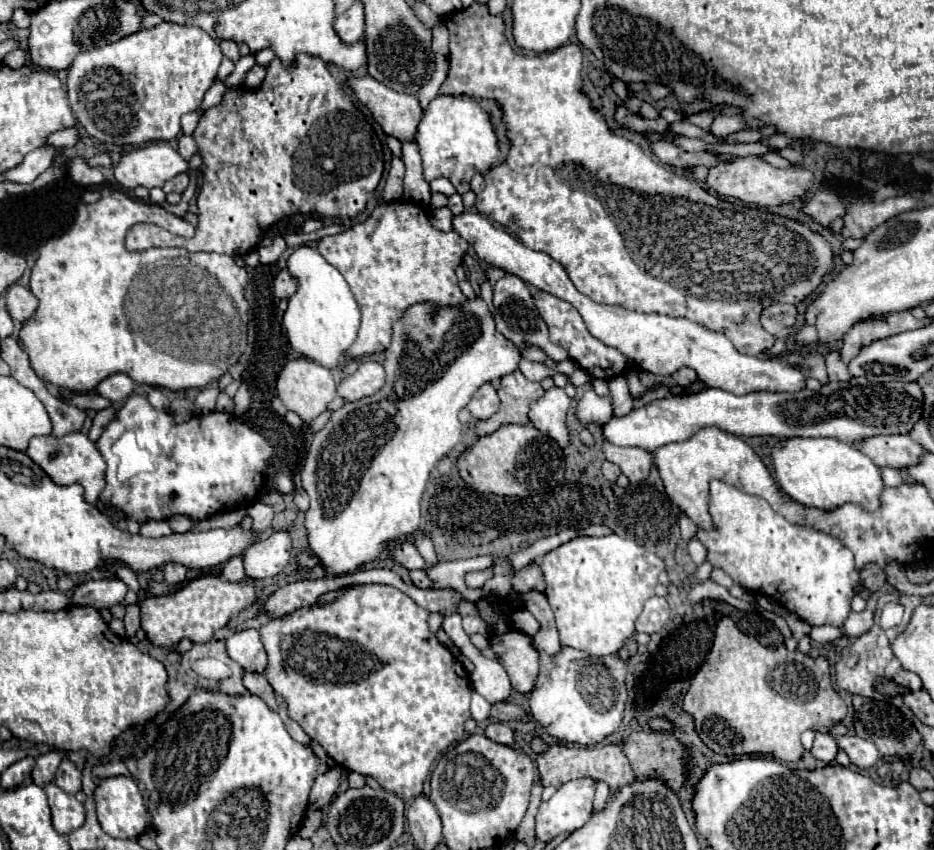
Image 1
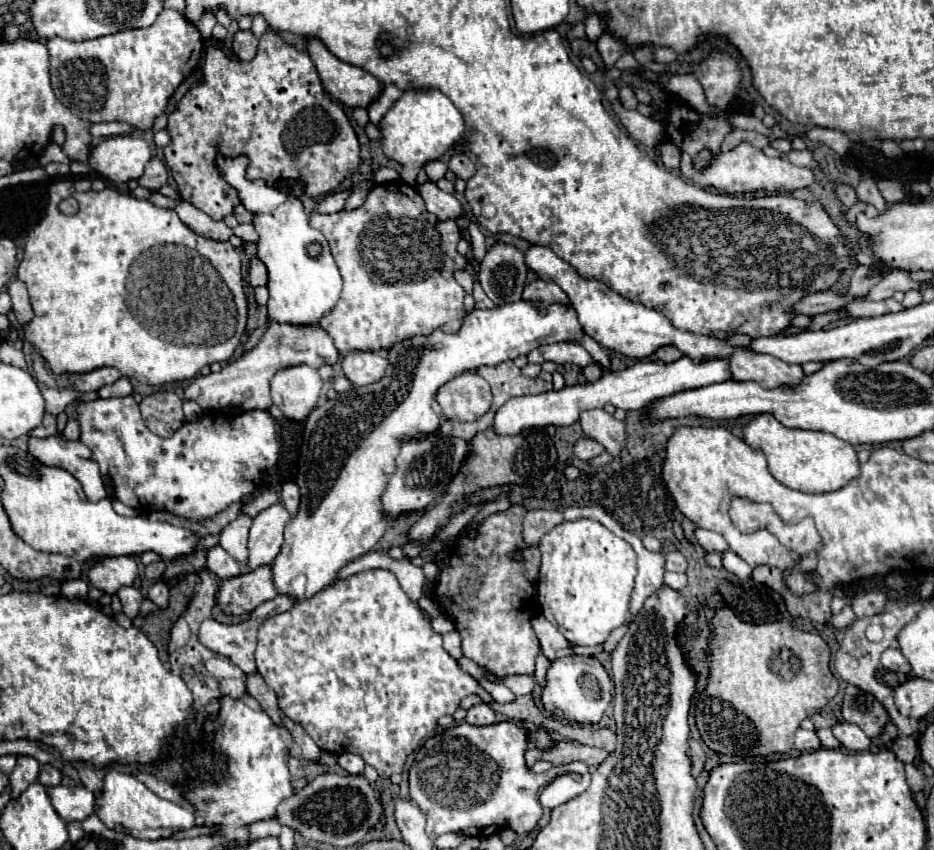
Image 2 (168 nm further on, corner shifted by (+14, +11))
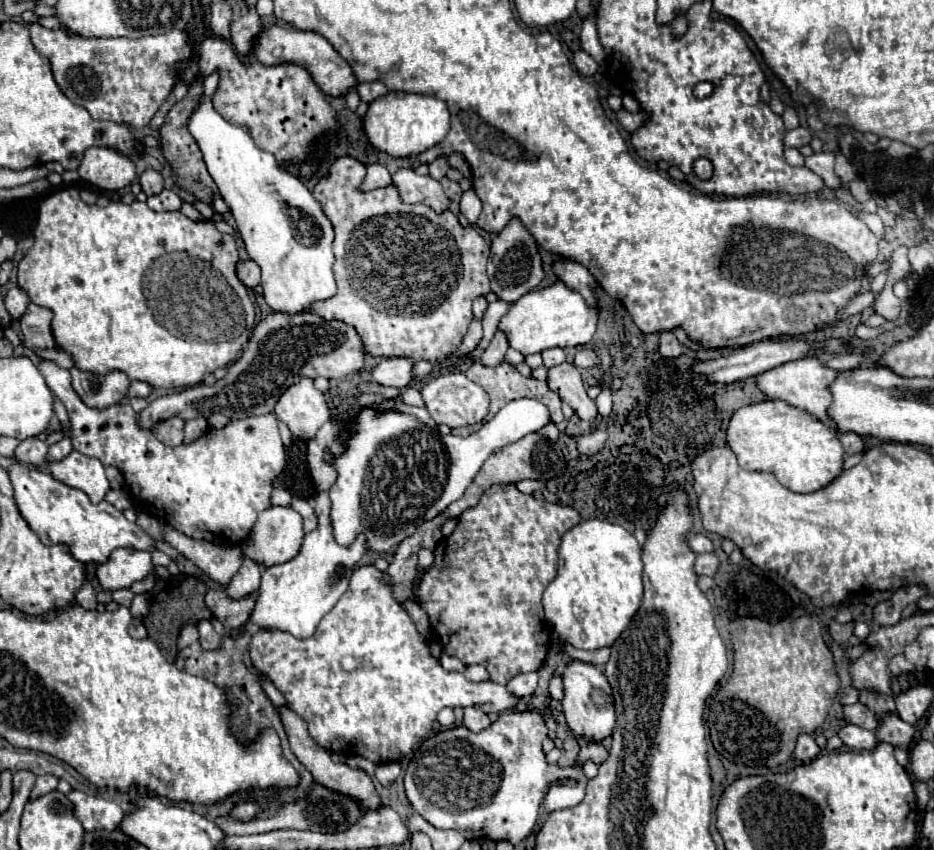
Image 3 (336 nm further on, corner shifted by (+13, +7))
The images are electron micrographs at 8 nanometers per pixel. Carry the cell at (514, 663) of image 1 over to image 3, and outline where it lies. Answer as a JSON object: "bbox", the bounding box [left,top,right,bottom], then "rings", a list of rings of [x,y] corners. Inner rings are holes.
{"bbox":[416,485,580,685],"rings":[[[492,485],[480,503],[458,517],[458,525],[450,537],[444,537],[434,549],[434,563],[424,571],[416,589],[416,601],[428,613],[434,635],[442,651],[458,657],[464,665],[484,665],[490,679],[506,685],[520,673],[538,671],[546,659],[546,643],[550,647],[552,629],[542,609],[542,593],[558,571],[558,545],[562,533],[580,523],[574,507],[548,503],[526,495],[516,485]]]}

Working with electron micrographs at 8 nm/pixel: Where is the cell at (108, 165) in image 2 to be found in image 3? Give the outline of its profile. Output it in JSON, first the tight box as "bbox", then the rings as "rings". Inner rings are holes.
{"bbox":[78,147,136,191],"rings":[[[90,147],[84,151],[78,175],[102,191],[120,191],[132,183],[136,169],[132,159],[114,149]]]}

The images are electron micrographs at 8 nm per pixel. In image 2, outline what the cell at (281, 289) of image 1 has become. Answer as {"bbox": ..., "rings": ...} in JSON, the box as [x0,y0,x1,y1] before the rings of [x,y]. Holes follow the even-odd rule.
{"bbox":[249,257,267,287],"rings":[[[259,257],[251,259],[251,267],[249,267],[249,283],[251,283],[251,287],[267,285],[267,269],[265,269],[265,263],[263,263]]]}

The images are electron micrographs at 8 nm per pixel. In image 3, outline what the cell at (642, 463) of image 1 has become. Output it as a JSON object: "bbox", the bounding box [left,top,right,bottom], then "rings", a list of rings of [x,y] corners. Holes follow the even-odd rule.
{"bbox":[546,363,596,421],"rings":[[[560,363],[556,367],[550,367],[546,381],[550,389],[554,389],[554,393],[560,393],[560,399],[568,403],[580,419],[592,421],[596,417],[596,405],[586,395],[582,377],[572,363]]]}

